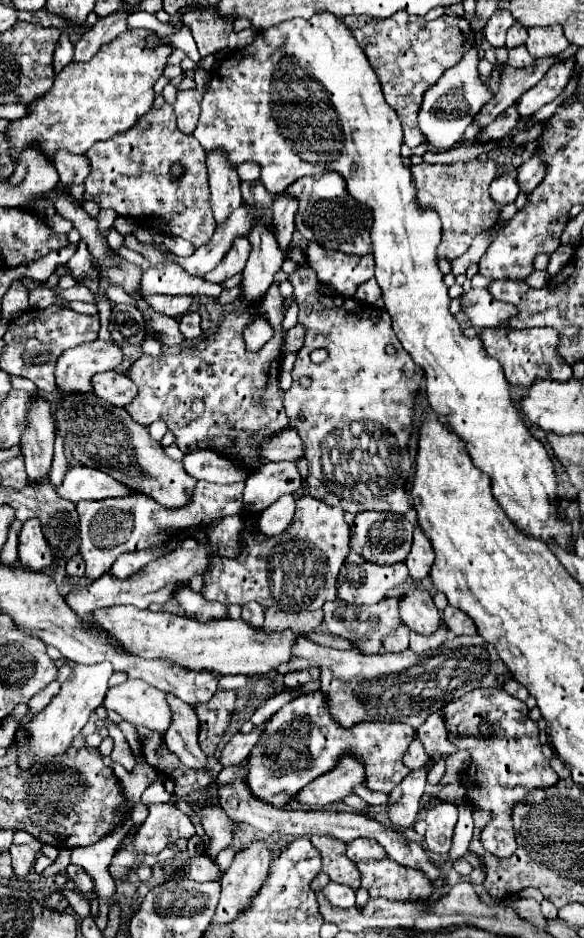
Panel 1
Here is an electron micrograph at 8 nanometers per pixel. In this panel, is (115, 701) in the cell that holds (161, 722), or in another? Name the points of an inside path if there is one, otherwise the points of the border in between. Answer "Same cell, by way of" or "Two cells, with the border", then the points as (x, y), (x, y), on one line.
Same cell, by way of (157, 716)

